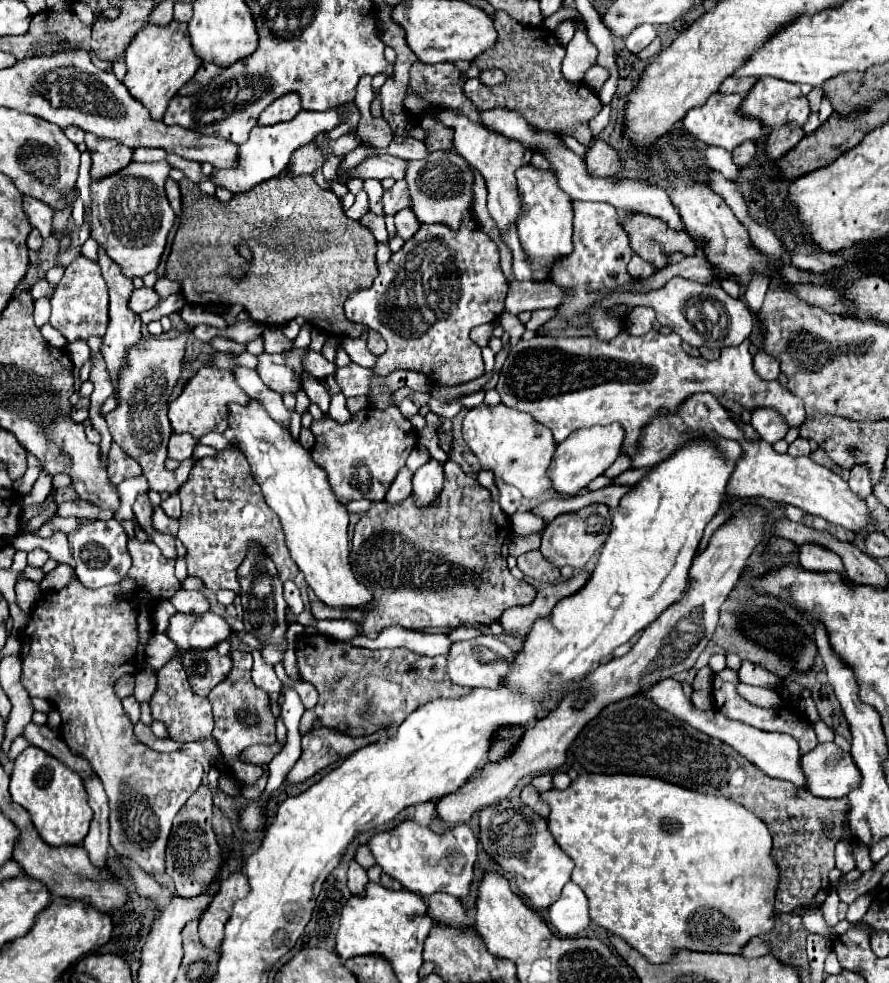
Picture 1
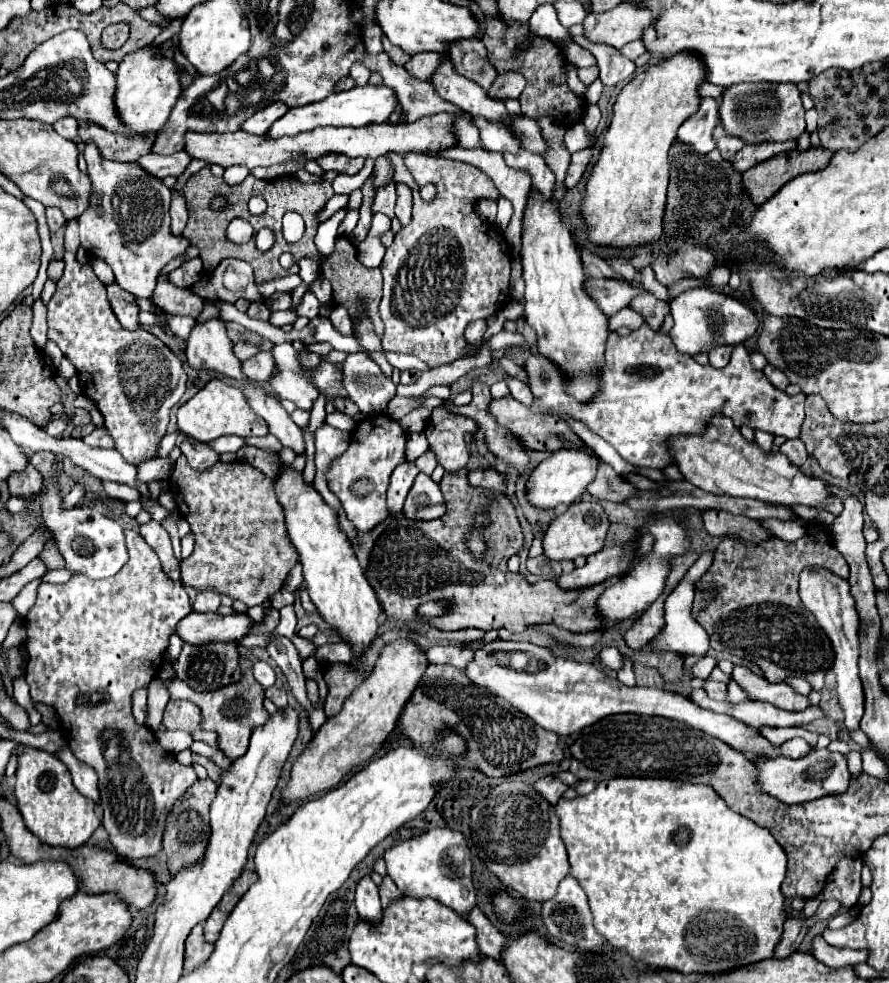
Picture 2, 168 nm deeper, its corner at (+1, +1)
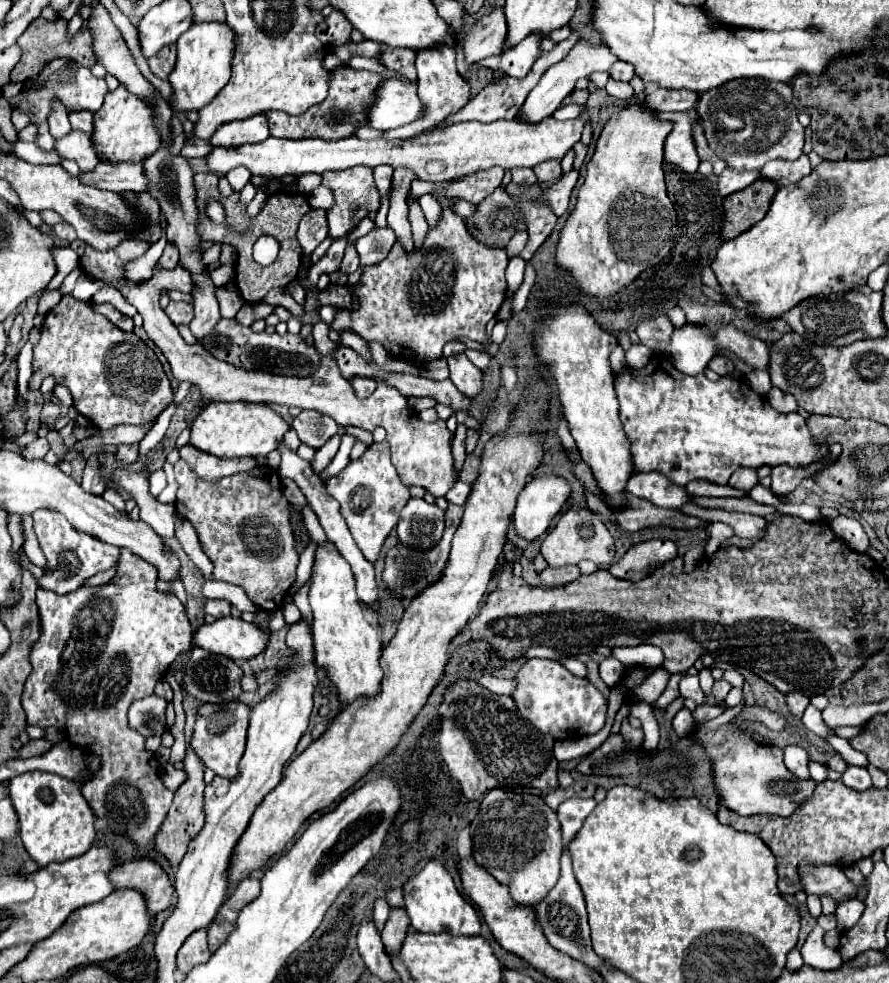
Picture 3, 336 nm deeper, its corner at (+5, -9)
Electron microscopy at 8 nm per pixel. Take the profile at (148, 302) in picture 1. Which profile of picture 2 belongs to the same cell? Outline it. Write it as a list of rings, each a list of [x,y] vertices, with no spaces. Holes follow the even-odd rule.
[[[165,281],[157,283],[151,301],[159,309],[169,311],[171,315],[189,315],[189,317],[197,317],[205,303],[199,295],[191,293],[189,289],[181,289],[171,283],[165,283]]]

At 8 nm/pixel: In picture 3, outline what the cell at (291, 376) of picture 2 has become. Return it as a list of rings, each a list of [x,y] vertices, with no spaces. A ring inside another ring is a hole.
[[[301,411],[293,421],[293,429],[297,431],[301,443],[321,449],[339,431],[339,425],[317,411]]]

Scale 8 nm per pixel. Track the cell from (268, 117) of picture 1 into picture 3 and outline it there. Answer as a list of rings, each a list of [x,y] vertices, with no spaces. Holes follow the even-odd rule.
[[[263,115],[241,119],[235,123],[223,123],[211,137],[213,147],[241,147],[245,143],[259,143],[269,137],[269,125]]]

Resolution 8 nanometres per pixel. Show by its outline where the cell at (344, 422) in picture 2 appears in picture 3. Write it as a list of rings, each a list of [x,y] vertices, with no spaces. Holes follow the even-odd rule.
[[[337,433],[337,435],[331,437],[331,441],[327,441],[327,445],[323,445],[323,447],[315,453],[315,457],[313,457],[313,461],[311,461],[311,467],[313,467],[315,473],[321,473],[321,471],[333,461],[333,457],[335,457],[335,453],[337,453],[337,449],[339,449],[339,443],[341,443],[341,435]]]

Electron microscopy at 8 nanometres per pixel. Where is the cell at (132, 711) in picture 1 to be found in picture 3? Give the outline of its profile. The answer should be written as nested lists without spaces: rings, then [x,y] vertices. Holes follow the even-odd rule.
[[[147,695],[137,699],[129,707],[129,725],[143,737],[165,733],[165,709],[167,701],[159,695]]]

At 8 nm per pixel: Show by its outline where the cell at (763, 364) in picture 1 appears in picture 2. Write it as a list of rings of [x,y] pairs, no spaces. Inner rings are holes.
[[[765,365],[763,373],[765,373],[765,377],[767,377],[767,379],[777,387],[777,389],[785,389],[785,387],[789,385],[785,373],[781,373],[781,371],[779,371],[777,367],[773,367],[773,365]]]

